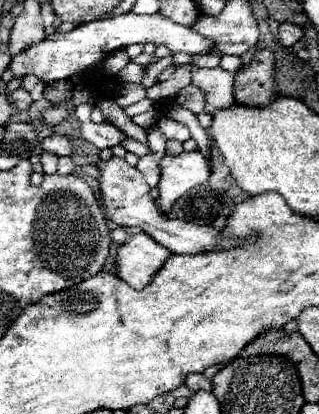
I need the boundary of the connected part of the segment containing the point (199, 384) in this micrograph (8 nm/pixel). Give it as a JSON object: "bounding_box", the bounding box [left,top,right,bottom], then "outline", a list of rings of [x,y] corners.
{"bounding_box":[186,372,214,390],"outline":[[[200,372],[188,374],[186,384],[188,384],[192,390],[212,390],[212,386],[214,386],[214,384],[212,384],[204,374],[200,374]]]}

